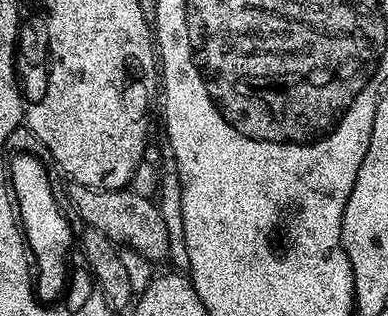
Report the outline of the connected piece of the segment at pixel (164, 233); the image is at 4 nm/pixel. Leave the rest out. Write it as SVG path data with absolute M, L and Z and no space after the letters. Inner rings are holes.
M75 182L70 187L68 195L72 201L71 206L79 213L85 226L98 229L116 245L132 248L153 263L159 263L168 257L168 229L155 200L131 188L98 191Z

